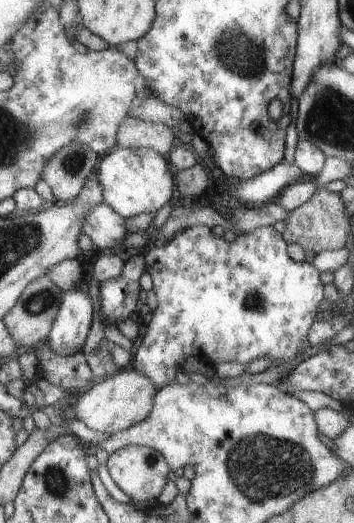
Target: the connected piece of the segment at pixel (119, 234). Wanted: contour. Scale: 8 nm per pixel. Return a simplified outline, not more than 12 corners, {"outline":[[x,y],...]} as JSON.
{"outline":[[110,205],[86,212],[82,231],[100,252],[121,245],[129,232]]}

